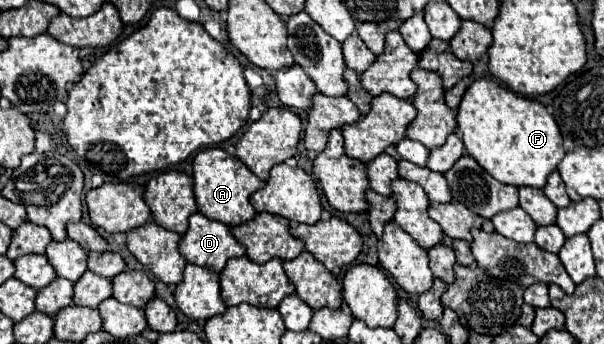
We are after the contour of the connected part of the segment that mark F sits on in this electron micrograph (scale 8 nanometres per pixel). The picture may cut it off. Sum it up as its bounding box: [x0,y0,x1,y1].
[459,80,565,188]

